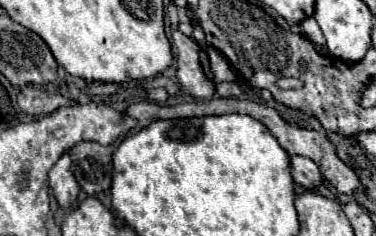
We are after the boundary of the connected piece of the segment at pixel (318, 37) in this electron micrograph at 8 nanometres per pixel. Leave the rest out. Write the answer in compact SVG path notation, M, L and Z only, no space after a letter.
M306 18L300 22L300 32L314 44L324 44L324 36L322 36L322 30L318 28L318 24L314 22L314 18Z

